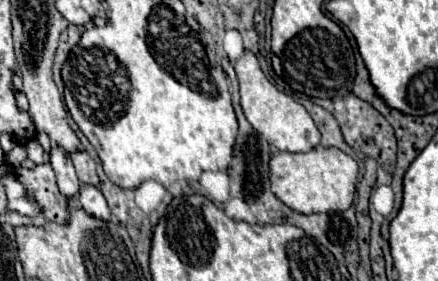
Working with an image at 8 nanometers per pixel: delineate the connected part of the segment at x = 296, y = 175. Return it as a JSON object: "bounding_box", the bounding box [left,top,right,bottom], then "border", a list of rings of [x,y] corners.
{"bounding_box":[270,148,358,214],"border":[[[314,148],[304,154],[280,152],[270,160],[272,192],[300,214],[342,212],[352,206],[358,180],[358,164],[338,148]]]}

